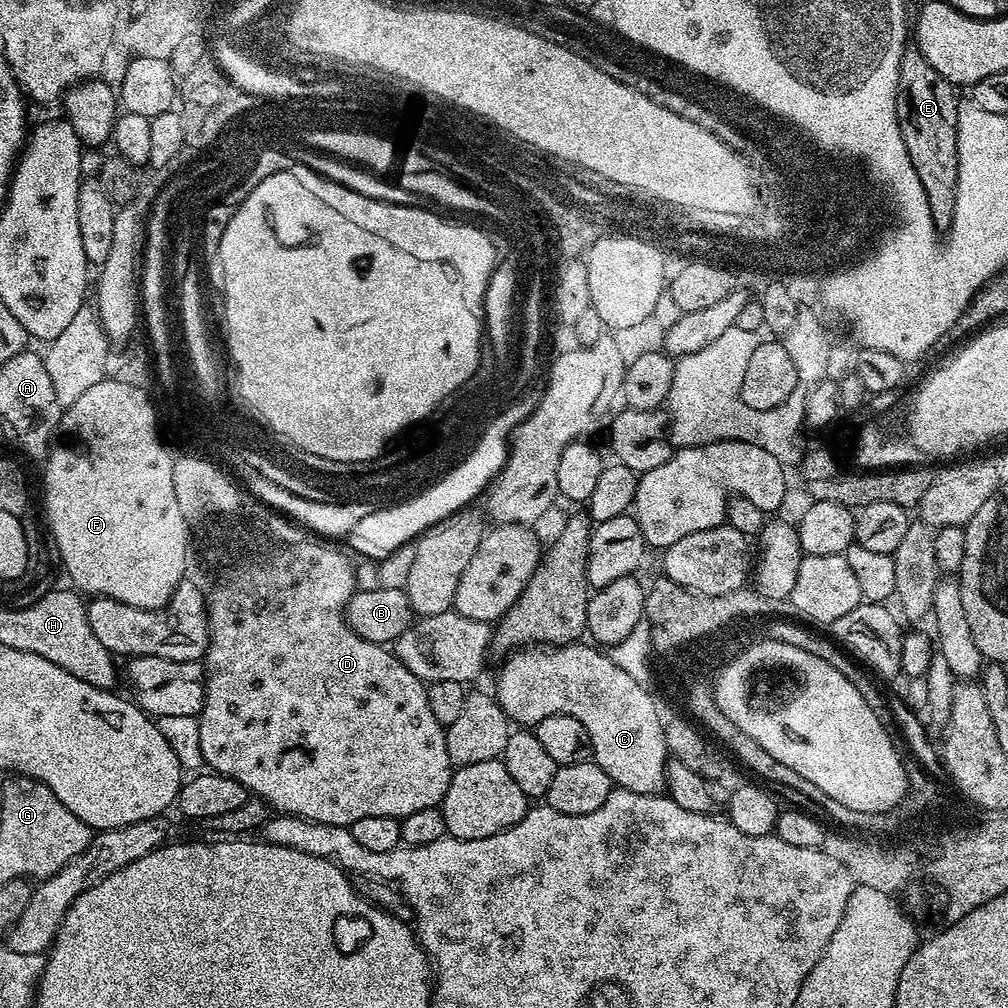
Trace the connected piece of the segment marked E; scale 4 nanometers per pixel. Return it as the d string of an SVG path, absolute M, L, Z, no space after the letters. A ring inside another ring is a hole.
M914 46L905 47L899 60L898 90L896 91L896 117L911 164L915 168L923 189L926 190L927 204L930 206L931 217L934 218L937 231L944 232L951 227L953 220L954 198L956 197L957 180L957 114L960 102L956 100L955 87L940 74L925 56Z

